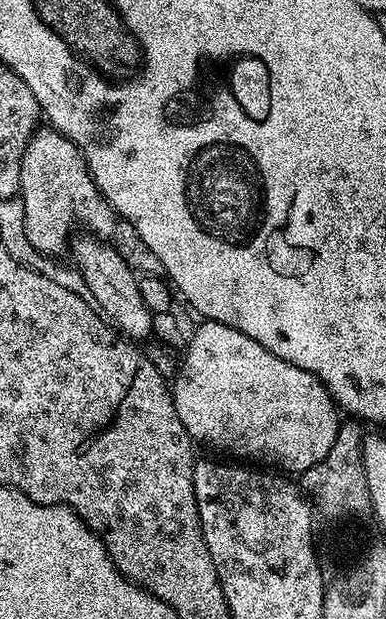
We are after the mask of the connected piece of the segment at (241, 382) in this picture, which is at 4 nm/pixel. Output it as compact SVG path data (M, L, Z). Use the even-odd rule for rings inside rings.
M215 321L202 323L194 337L192 333L184 355L172 392L176 415L195 442L231 453L234 459L277 467L286 475L301 475L328 455L328 447L336 439L340 410L319 377L272 355L256 339Z

